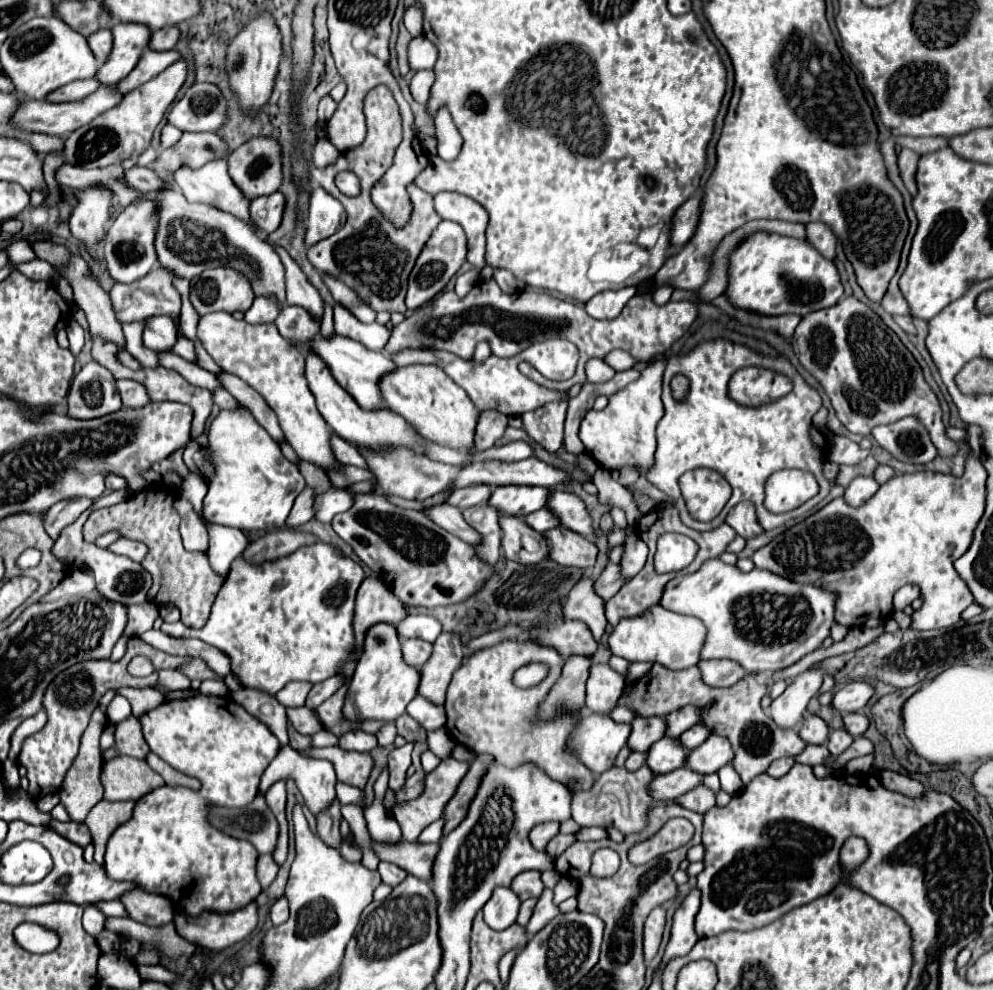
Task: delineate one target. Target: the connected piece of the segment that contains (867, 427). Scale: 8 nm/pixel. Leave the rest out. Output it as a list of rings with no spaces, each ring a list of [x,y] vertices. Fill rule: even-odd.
[[[843,297],[833,307],[805,315],[795,329],[793,349],[801,365],[823,385],[839,421],[851,433],[869,437],[877,425],[915,415],[929,427],[939,455],[957,453],[957,443],[945,433],[941,403],[927,385],[919,363],[883,319],[859,299]]]

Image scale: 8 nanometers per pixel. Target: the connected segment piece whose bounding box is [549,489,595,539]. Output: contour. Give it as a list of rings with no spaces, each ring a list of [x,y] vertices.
[[[555,489],[553,499],[549,499],[549,509],[553,509],[553,513],[559,517],[563,527],[579,535],[585,535],[587,539],[595,539],[595,527],[593,527],[591,515],[585,503],[575,493]]]

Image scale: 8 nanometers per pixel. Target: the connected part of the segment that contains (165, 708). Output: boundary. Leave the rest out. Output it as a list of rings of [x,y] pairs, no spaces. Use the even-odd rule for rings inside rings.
[[[195,695],[179,701],[165,701],[157,709],[141,715],[145,727],[145,741],[155,755],[169,761],[181,773],[201,781],[199,791],[187,787],[159,787],[141,797],[133,809],[133,819],[123,823],[109,839],[105,853],[105,871],[111,879],[135,883],[139,889],[165,895],[177,911],[197,917],[205,911],[231,913],[257,899],[261,893],[257,881],[257,849],[243,839],[235,839],[209,823],[211,807],[239,807],[249,805],[259,793],[259,781],[267,765],[277,757],[279,743],[265,723],[249,715],[231,699],[215,695]]]

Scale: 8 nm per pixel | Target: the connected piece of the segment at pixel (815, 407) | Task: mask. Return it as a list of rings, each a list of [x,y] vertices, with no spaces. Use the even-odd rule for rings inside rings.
[[[723,337],[701,341],[687,355],[669,357],[669,363],[665,369],[665,381],[663,381],[663,405],[665,405],[665,415],[657,425],[655,463],[645,473],[645,479],[657,489],[661,489],[667,497],[673,499],[675,507],[681,513],[681,521],[687,527],[697,529],[697,531],[713,531],[725,523],[727,514],[737,503],[751,501],[755,505],[759,523],[763,525],[763,529],[769,531],[769,529],[785,525],[791,519],[801,517],[803,513],[813,509],[817,503],[821,503],[829,495],[831,483],[823,475],[823,465],[825,465],[829,447],[827,445],[815,447],[811,439],[813,415],[821,409],[823,401],[819,397],[819,391],[811,387],[797,373],[797,369],[791,365],[791,361],[785,355],[777,355],[777,357],[763,355],[763,353],[753,351],[747,345],[737,345]],[[741,365],[759,365],[759,367],[781,371],[793,379],[793,391],[785,397],[779,397],[759,407],[739,405],[729,395],[729,381]],[[675,375],[683,375],[689,379],[689,391],[685,399],[681,401],[673,399],[673,393],[671,393],[671,379]],[[701,467],[723,475],[723,479],[727,479],[727,483],[733,489],[733,495],[727,501],[725,509],[709,523],[691,519],[691,515],[685,511],[685,503],[683,503],[681,489],[679,489],[679,477],[685,471],[693,471]],[[779,469],[811,471],[819,479],[819,485],[821,485],[819,495],[791,513],[783,513],[783,515],[769,513],[765,507],[761,507],[763,497],[765,497],[763,485],[767,477]]]

